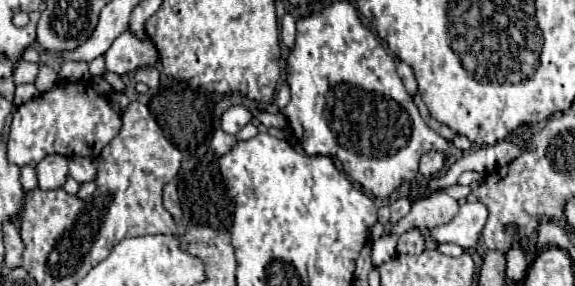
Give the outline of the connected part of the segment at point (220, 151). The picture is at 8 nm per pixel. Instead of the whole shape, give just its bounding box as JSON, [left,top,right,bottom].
[212,129,236,155]

